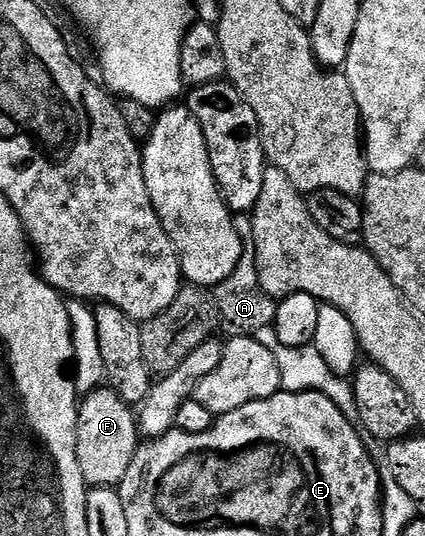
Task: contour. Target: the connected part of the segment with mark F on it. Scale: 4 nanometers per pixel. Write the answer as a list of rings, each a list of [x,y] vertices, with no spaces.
[[[99,386],[93,392],[85,393],[78,405],[78,425],[76,426],[76,458],[80,462],[80,474],[84,474],[90,488],[112,488],[121,484],[132,458],[138,452],[140,433],[135,409],[125,404],[108,386]]]

